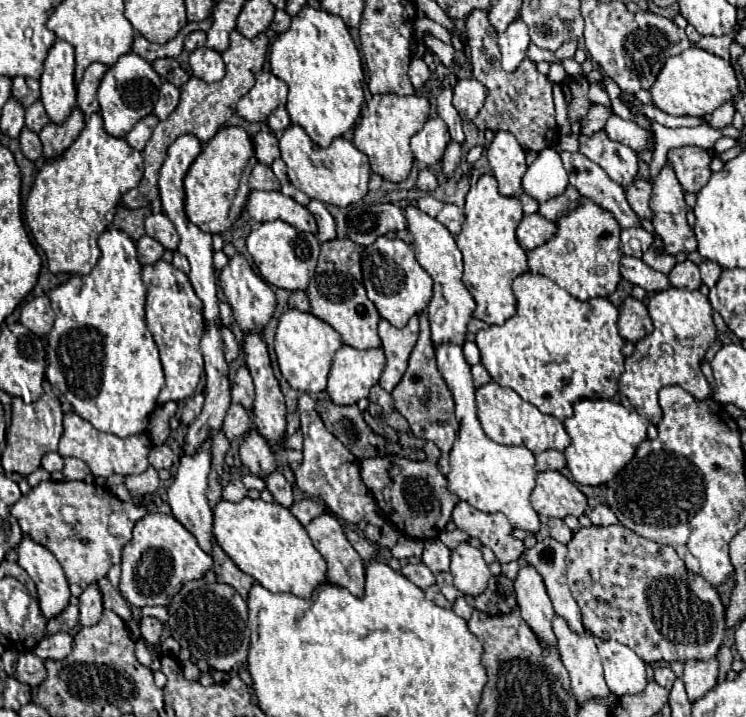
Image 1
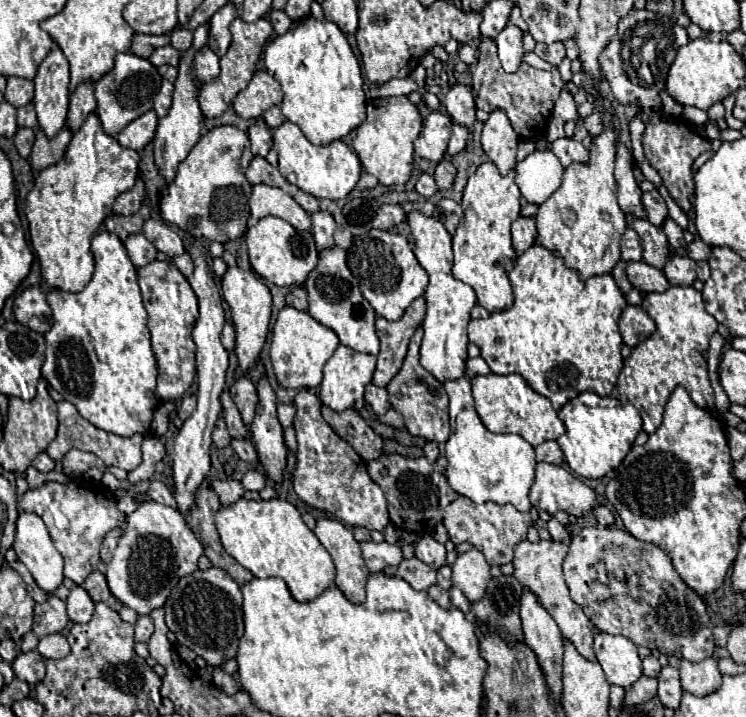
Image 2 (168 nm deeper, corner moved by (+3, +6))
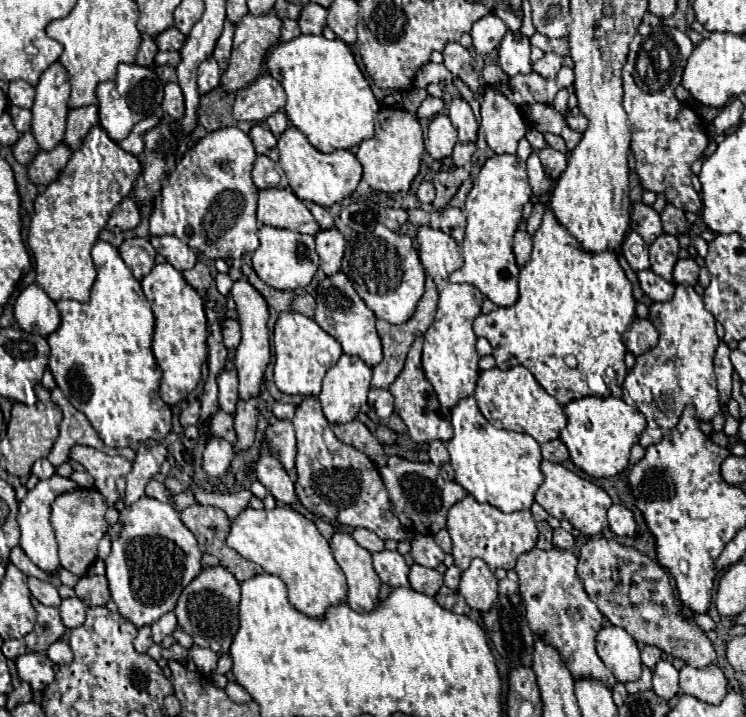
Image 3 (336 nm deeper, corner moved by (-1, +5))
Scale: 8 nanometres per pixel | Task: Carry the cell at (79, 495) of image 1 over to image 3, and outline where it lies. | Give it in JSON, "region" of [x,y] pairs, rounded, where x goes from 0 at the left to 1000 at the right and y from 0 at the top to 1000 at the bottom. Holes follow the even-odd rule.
{"region":[[[102,682],[97,688],[86,688],[75,693],[70,704],[67,729],[78,755],[80,788],[97,796],[99,802],[113,802],[129,780],[131,755],[137,752],[137,743],[142,741],[142,727],[139,727],[142,710],[145,707],[139,704],[139,693],[129,682]]]}

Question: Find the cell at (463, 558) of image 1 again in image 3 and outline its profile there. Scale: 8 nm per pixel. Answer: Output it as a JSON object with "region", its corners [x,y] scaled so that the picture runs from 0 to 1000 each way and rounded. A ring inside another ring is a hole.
{"region":[[[635,780],[619,799],[614,827],[633,849],[651,855],[668,835],[668,810],[646,780]]]}

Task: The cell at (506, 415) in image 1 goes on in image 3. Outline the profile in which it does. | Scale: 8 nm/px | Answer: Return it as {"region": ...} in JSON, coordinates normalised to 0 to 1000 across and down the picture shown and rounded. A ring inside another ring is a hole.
{"region":[[[692,509],[686,515],[654,515],[643,517],[643,529],[635,548],[641,568],[646,579],[668,598],[686,598],[713,607],[721,618],[732,618],[740,612],[748,612],[751,601],[759,596],[759,579],[751,570],[748,559],[737,554],[724,534],[716,529],[716,523],[700,512]]]}

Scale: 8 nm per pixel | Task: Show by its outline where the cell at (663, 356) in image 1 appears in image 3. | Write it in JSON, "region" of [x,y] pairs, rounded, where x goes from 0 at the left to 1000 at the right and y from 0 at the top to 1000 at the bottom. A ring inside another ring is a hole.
{"region":[[[909,397],[898,420],[877,423],[871,428],[871,448],[885,464],[885,478],[869,492],[853,498],[853,509],[839,523],[834,537],[855,573],[871,579],[869,596],[858,609],[861,623],[882,618],[898,598],[903,598],[920,565],[930,565],[936,573],[936,587],[952,587],[965,573],[954,509],[965,473],[957,459],[957,439],[946,434],[941,414],[930,406],[930,400]]]}

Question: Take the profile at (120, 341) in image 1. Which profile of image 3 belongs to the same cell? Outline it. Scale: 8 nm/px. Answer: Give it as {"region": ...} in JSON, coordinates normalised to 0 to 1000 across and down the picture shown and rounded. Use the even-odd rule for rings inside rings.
{"region":[[[131,336],[123,344],[123,361],[131,378],[131,386],[123,397],[123,411],[118,423],[105,420],[78,420],[78,434],[83,442],[80,456],[64,467],[67,481],[67,517],[75,529],[75,537],[91,554],[91,559],[110,573],[139,621],[164,626],[182,626],[193,612],[217,615],[228,601],[231,573],[212,551],[214,515],[204,495],[204,464],[206,464],[206,439],[190,409],[188,392],[174,381],[164,364],[155,344],[142,336]]]}

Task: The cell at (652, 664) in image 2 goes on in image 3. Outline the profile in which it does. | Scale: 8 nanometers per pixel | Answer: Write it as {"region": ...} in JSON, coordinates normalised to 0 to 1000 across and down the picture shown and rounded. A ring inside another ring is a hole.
{"region":[[[866,900],[866,902],[861,905],[861,925],[863,925],[866,930],[877,933],[877,927],[879,927],[885,919],[887,919],[887,908],[885,908],[882,902]]]}

